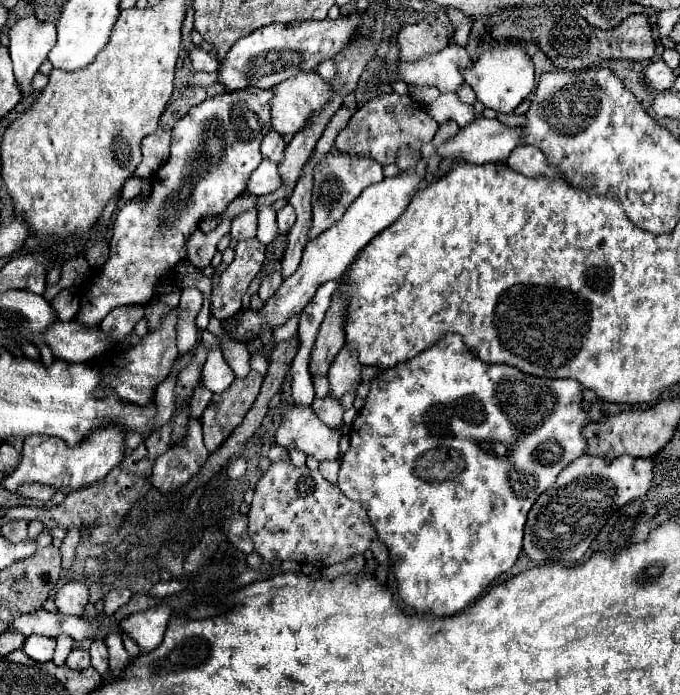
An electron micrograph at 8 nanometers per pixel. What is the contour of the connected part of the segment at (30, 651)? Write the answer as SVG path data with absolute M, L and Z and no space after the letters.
M31 635L31 637L27 637L27 641L25 641L25 645L23 645L23 651L31 657L31 659L35 659L35 661L39 661L39 663L45 663L45 661L51 661L53 659L53 651L55 651L55 639L51 639L51 637L41 637L41 635Z

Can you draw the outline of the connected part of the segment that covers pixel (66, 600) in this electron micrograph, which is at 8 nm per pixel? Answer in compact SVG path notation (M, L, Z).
M79 581L65 583L55 595L57 611L63 615L83 615L87 603L89 603L89 589Z

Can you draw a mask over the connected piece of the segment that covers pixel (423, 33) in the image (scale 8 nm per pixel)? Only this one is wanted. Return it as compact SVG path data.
M405 23L397 33L399 59L401 61L417 61L431 53L437 53L449 45L449 33L453 33L453 25L445 23Z

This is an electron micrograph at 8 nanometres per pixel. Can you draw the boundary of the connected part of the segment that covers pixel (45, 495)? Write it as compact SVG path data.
M31 483L31 485L25 485L23 489L19 489L19 493L21 493L21 495L25 495L25 497L29 497L29 499L37 499L37 501L41 501L41 503L49 505L49 503L51 503L51 499L53 499L53 495L55 495L55 487L51 487L51 489L49 489L49 485Z

